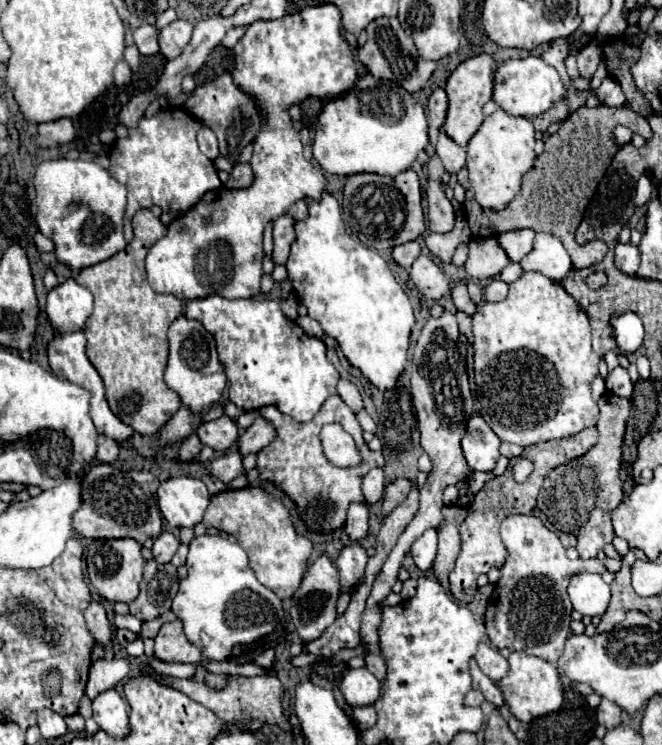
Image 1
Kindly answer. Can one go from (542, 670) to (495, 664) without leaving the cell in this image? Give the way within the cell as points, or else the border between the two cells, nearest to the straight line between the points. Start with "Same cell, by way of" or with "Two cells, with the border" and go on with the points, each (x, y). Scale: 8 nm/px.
Two cells, with the border (497, 683), (500, 679), (502, 679), (502, 677), (505, 677), (508, 674), (509, 663), (507, 658)

